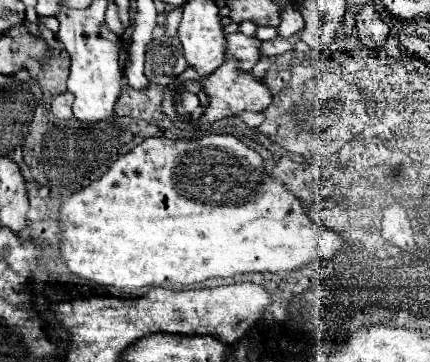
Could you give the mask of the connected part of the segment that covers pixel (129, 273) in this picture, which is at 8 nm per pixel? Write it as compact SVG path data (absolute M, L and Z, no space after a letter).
M210 134L200 140L168 140L168 138L144 140L132 152L118 158L100 180L94 180L90 186L82 188L80 192L72 194L66 202L62 202L58 222L60 222L60 256L66 262L68 270L80 278L92 280L94 284L114 286L126 292L134 292L144 286L150 286L150 288L168 288L174 284L188 286L188 284L204 282L210 278L228 278L228 276L238 276L248 272L298 270L310 264L312 260L330 260L336 252L340 252L340 248L344 248L342 236L338 236L334 230L328 230L326 226L312 222L312 218L302 208L300 200L296 200L296 196L288 192L282 182L266 174L264 160L232 134Z

